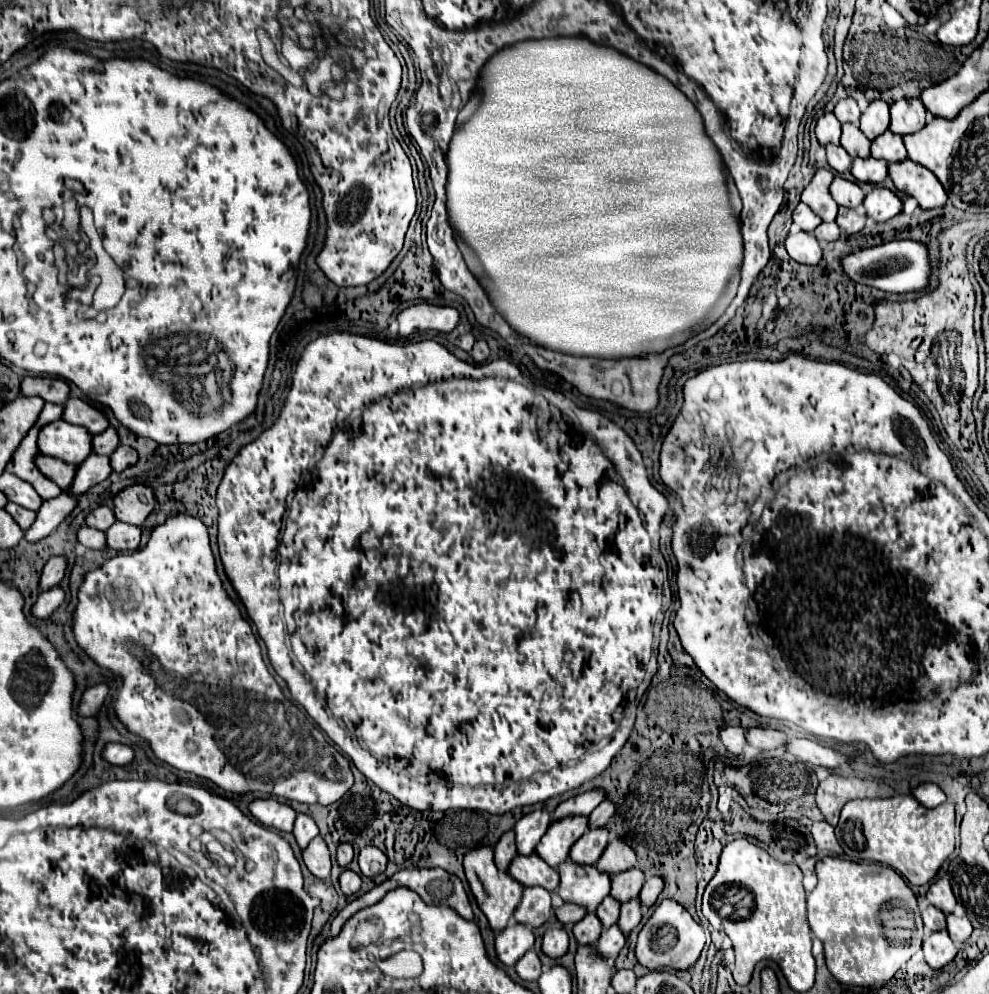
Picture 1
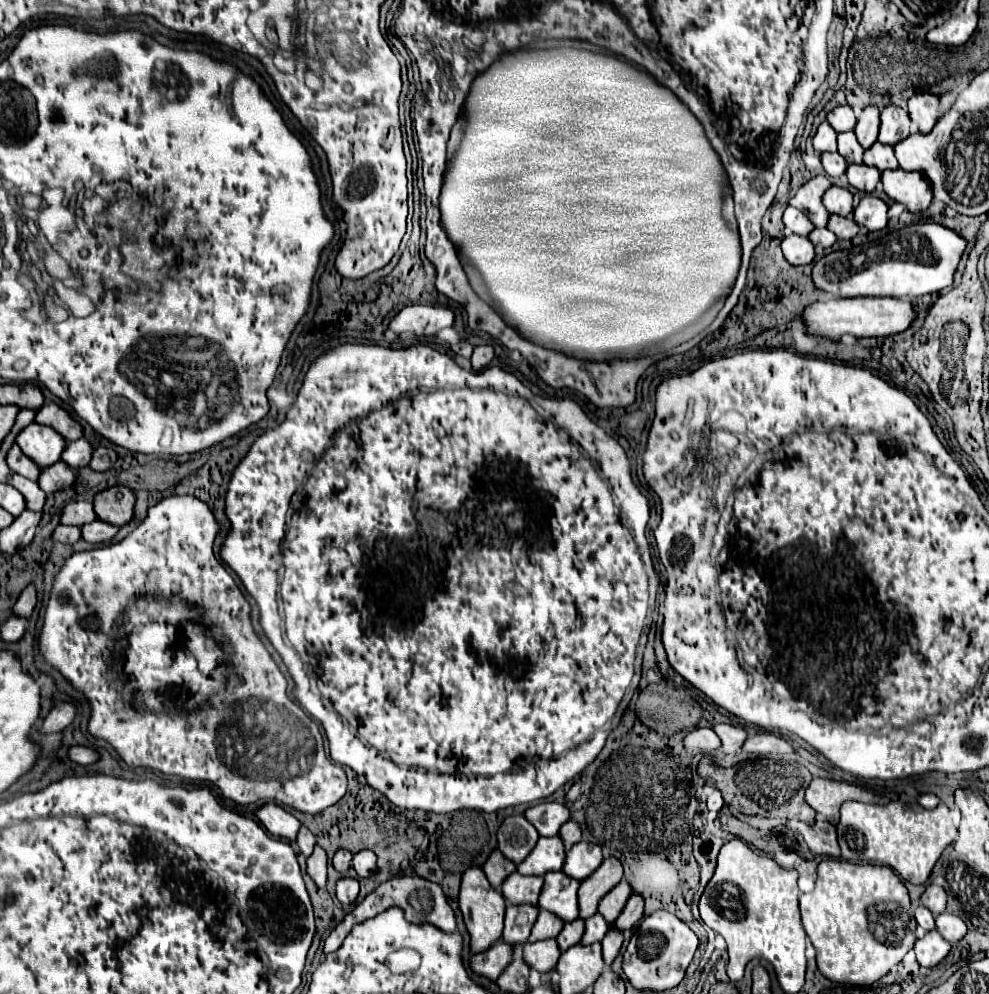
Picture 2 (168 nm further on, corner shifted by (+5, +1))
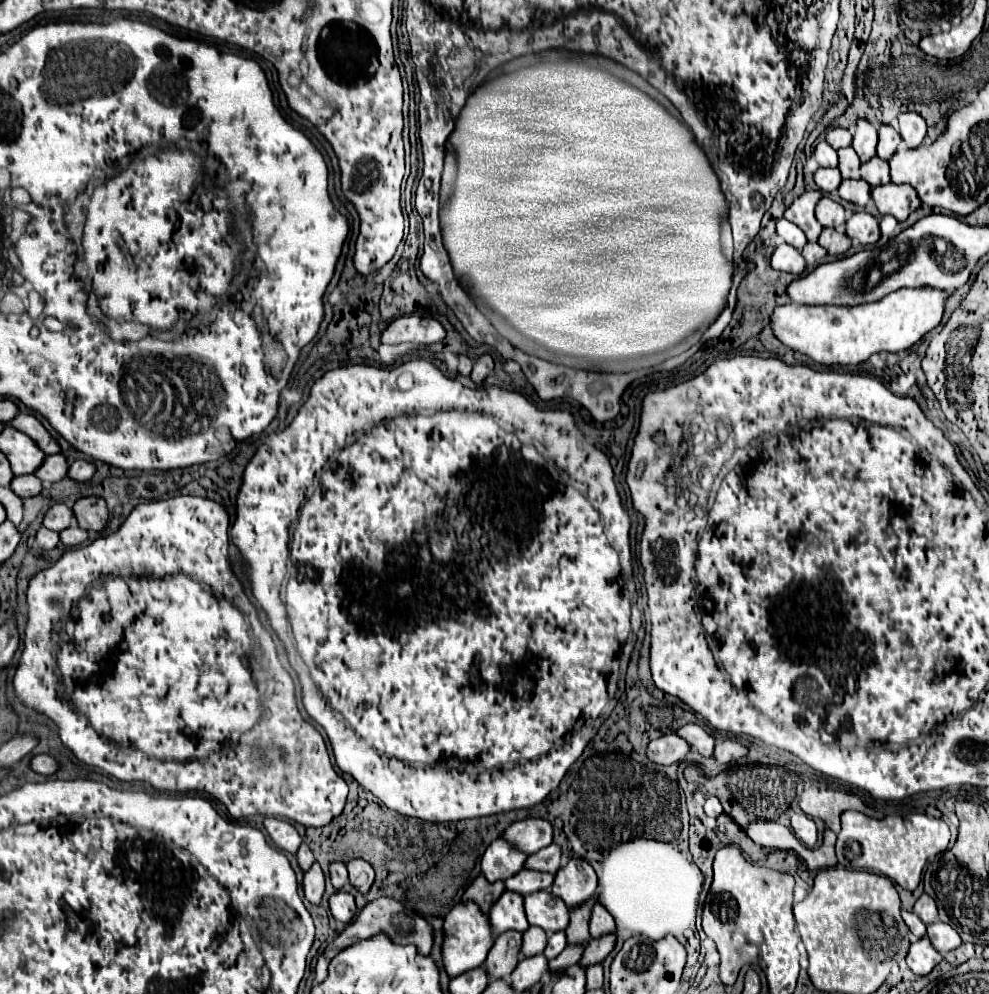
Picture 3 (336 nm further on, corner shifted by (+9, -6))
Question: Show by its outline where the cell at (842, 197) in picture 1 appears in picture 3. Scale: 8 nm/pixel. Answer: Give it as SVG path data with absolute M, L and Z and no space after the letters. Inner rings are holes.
M823 197L817 207L815 207L815 217L823 227L833 227L833 229L843 229L845 225L845 209L837 201Z

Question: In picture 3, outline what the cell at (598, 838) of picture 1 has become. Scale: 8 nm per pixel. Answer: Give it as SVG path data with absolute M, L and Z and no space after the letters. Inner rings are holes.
M571 859L557 871L551 893L567 905L567 909L579 907L597 893L597 875L587 861Z

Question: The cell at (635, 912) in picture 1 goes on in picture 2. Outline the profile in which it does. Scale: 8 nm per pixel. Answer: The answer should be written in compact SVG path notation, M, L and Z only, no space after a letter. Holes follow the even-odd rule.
M611 924L609 930L607 930L607 934L605 934L605 938L603 938L603 960L605 960L607 966L611 966L613 958L619 954L619 948L621 948L623 940L625 940L623 932L617 930L617 928Z

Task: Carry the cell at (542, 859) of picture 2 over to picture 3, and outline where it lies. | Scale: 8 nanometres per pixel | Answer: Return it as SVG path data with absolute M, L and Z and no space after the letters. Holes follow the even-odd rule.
M521 869L517 875L513 875L511 879L505 881L505 887L507 887L507 891L529 895L529 893L535 893L535 891L547 891L553 885L553 879L555 877L551 873Z

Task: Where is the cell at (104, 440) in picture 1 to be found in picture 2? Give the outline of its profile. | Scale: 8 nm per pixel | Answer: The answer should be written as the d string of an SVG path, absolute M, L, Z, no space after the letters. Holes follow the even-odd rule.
M79 438L77 442L69 442L65 448L65 454L61 456L63 462L67 462L73 470L79 470L89 464L89 458L93 456L93 444L85 438Z

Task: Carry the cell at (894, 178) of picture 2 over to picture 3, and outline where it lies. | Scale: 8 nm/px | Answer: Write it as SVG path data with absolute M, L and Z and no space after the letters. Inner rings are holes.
M881 185L871 191L871 197L881 215L893 215L897 221L905 221L909 213L921 205L917 193L909 185Z

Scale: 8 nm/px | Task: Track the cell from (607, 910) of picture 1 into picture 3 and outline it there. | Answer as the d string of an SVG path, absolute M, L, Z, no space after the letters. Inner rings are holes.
M569 945L557 959L549 961L549 971L565 971L567 967L575 965L581 959L585 945Z

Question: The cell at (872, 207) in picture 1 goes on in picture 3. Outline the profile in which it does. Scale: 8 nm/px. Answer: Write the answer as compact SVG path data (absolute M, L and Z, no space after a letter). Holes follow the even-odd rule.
M859 211L845 223L845 233L849 239L857 239L861 245L873 245L879 239L879 223L873 215Z

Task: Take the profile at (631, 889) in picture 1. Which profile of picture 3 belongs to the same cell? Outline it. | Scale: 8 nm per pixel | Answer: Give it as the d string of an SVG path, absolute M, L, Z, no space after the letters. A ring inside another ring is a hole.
M595 903L593 905L591 921L589 921L589 931L591 931L591 937L593 939L603 937L603 935L609 935L609 933L615 931L615 919L607 913L607 909L601 903Z

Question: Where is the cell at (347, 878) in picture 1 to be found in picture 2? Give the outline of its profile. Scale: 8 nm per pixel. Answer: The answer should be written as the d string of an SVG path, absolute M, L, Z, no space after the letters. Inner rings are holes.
M343 876L343 878L339 878L339 882L335 886L335 892L337 892L337 898L339 898L341 904L345 904L345 906L353 904L359 896L359 882L355 878Z

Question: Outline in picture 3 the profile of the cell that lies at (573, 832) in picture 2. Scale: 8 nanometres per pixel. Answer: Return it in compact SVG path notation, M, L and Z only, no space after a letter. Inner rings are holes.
M549 845L545 849L541 849L535 855L529 855L525 859L525 869L533 869L533 871L545 871L545 873L557 873L559 869L559 861L561 861L561 849L557 845Z

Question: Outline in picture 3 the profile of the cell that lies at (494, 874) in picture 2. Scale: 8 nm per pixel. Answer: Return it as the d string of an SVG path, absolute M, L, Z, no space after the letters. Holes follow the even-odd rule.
M479 875L479 877L469 885L469 889L465 891L463 901L465 901L465 903L467 903L467 901L473 901L473 903L479 905L479 909L487 915L489 909L491 909L491 905L501 897L503 891L505 891L503 881L489 883L489 881L485 881L483 875Z

